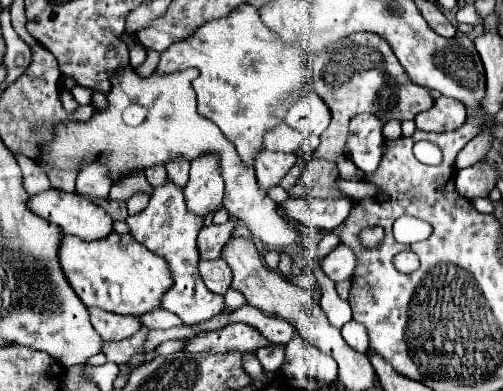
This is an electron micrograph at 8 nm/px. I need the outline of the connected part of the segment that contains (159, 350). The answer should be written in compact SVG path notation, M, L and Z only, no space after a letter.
M176 339L176 341L166 341L166 343L160 343L160 345L154 349L154 353L156 353L156 357L158 357L158 355L170 355L170 353L180 351L182 347L184 347L182 339Z

